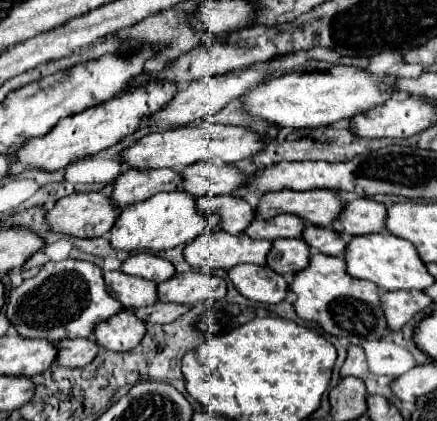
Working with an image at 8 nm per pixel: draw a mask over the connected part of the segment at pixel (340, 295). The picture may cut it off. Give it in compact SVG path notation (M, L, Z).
M314 254L308 268L294 274L290 282L290 292L296 294L294 308L300 318L312 320L324 332L344 338L350 344L360 344L364 340L380 340L386 336L388 324L380 304L380 290L368 280L352 278L346 272L346 262L340 256Z

